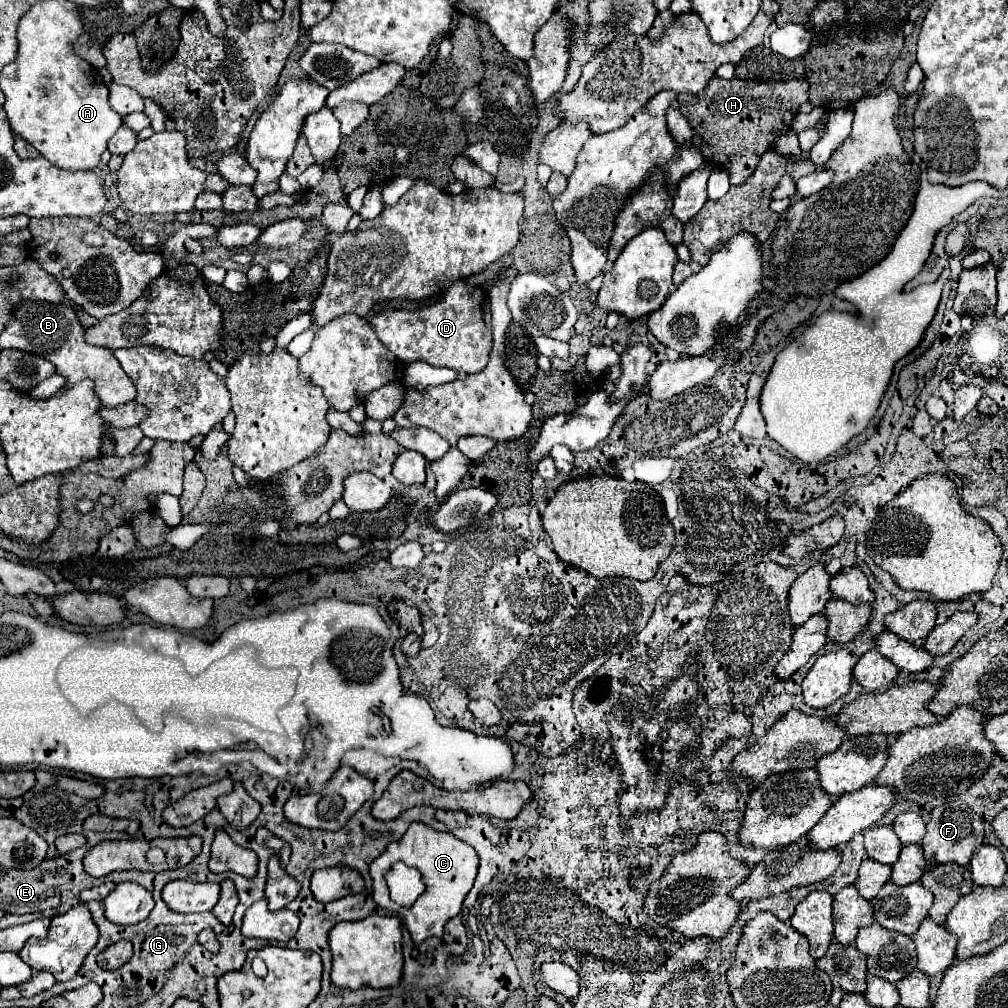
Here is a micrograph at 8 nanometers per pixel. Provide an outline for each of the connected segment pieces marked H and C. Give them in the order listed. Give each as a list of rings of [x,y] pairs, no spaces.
[[[713,77],[713,81],[707,85],[707,89],[703,89],[703,93],[699,93],[697,97],[679,93],[677,101],[679,101],[681,115],[689,121],[689,125],[693,129],[693,147],[699,149],[699,153],[705,159],[705,165],[711,169],[713,167],[727,169],[729,181],[733,185],[741,185],[755,171],[761,155],[765,151],[773,149],[775,139],[791,129],[791,123],[793,123],[795,115],[799,113],[799,107],[809,99],[807,91],[809,91],[809,83],[805,79],[765,83],[765,81],[743,81],[737,77],[731,81]]]
[[[411,823],[407,833],[399,841],[391,841],[387,849],[371,863],[371,879],[373,879],[373,901],[381,909],[389,909],[395,913],[403,913],[403,907],[389,899],[389,889],[383,879],[383,873],[397,861],[405,861],[409,867],[415,867],[423,875],[423,883],[427,885],[425,893],[415,901],[413,907],[405,909],[405,925],[411,933],[413,943],[421,943],[429,937],[443,937],[443,929],[449,919],[459,915],[461,905],[469,889],[473,887],[477,875],[477,853],[471,845],[459,841],[457,837],[435,831],[425,823]]]

